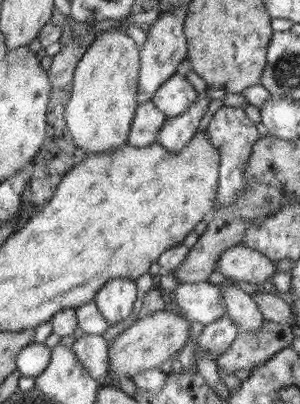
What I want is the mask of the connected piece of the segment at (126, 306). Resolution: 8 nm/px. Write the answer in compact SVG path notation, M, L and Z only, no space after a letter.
M110 278L95 294L93 303L96 303L100 315L108 321L108 327L113 325L123 326L128 324L133 315L134 302L137 300L137 285L135 281L126 278Z

